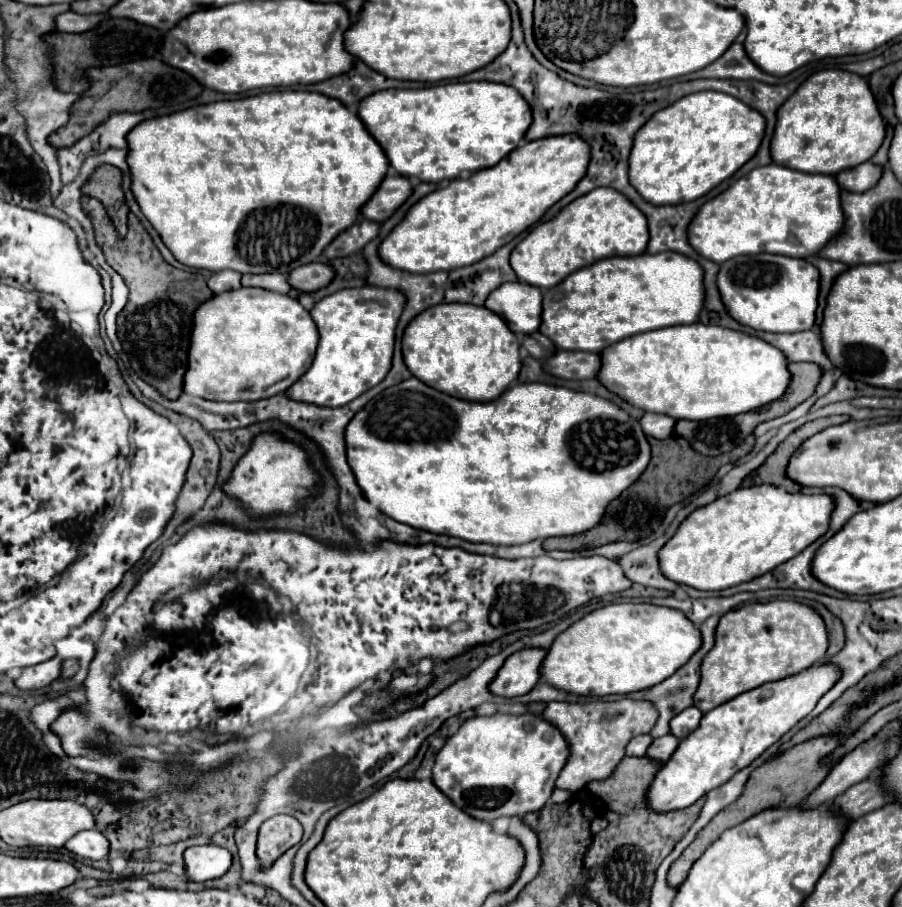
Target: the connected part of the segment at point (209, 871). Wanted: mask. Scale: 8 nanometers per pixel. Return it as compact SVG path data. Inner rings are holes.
M190 846L184 852L186 872L194 882L206 882L220 878L232 866L232 854L222 846Z

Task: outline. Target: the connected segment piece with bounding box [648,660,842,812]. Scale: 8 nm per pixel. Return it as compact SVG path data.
M830 660L812 664L808 670L786 676L776 682L748 690L742 696L720 704L706 712L698 728L680 742L672 758L656 774L652 788L648 790L648 804L656 812L668 812L686 808L698 798L706 796L716 786L728 782L736 772L754 762L766 748L778 742L792 726L812 712L820 696L824 696L832 684L842 676L842 670Z

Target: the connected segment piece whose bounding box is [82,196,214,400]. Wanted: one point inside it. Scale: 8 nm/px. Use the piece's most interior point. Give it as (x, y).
(154, 328)

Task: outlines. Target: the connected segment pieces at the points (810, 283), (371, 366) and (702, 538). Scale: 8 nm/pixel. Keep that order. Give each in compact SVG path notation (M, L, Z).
M776 254L738 256L722 264L718 288L730 316L754 330L800 332L814 326L820 272L806 260Z
M370 284L340 290L320 300L310 310L320 332L314 362L306 374L286 390L286 396L316 406L344 406L380 384L392 364L394 332L404 306L406 296L400 290Z
M748 486L738 488L726 496L716 498L708 506L694 510L678 528L674 538L660 550L660 570L678 584L698 590L724 590L748 580L754 580L772 568L798 556L806 546L828 532L830 516L834 512L834 498L828 494L790 494L776 486Z

